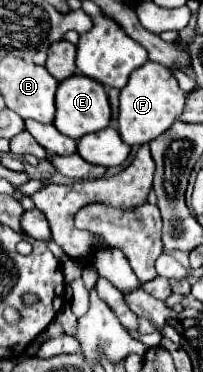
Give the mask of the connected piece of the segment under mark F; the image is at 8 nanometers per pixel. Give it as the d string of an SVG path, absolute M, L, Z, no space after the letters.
M146 62L136 72L132 72L128 84L120 90L118 132L122 140L130 146L134 144L140 146L140 144L148 144L150 140L158 138L180 116L184 108L184 100L186 100L186 94L180 90L170 68L156 64L156 62Z

